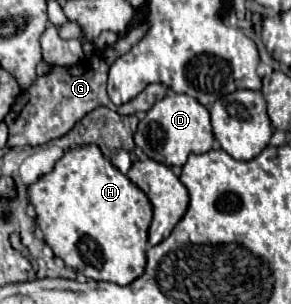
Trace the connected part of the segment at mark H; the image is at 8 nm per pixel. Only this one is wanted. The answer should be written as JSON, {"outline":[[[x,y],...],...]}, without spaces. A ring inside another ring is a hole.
{"outline":[[[97,145],[67,149],[63,157],[55,163],[51,173],[39,177],[35,183],[29,185],[29,203],[35,207],[35,221],[43,231],[45,243],[73,271],[79,271],[95,281],[111,281],[117,285],[129,285],[135,277],[143,273],[147,261],[147,229],[153,217],[151,203],[137,185],[133,185],[117,167],[111,165],[109,159],[103,157]]]}

